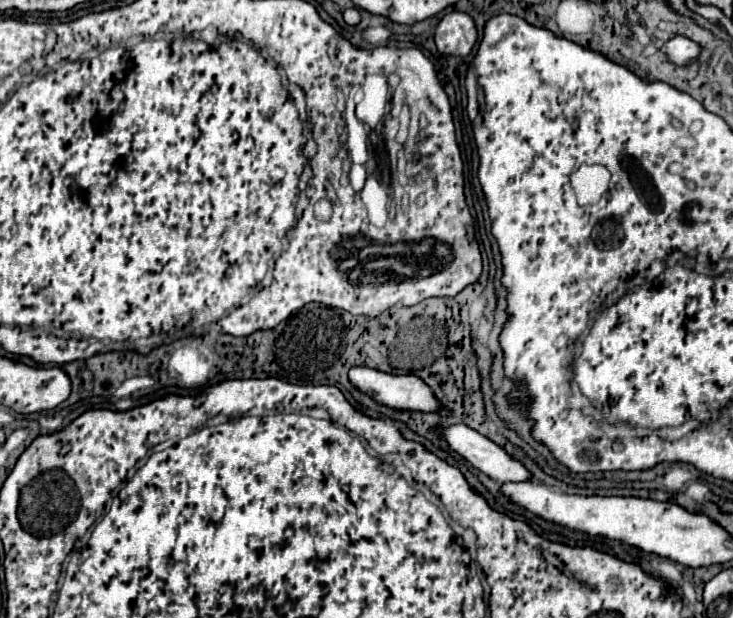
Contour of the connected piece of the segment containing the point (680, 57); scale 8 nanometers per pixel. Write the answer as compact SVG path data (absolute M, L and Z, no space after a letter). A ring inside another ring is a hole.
M680 35L674 37L674 39L670 39L666 47L668 47L668 59L672 63L676 63L676 65L688 65L700 53L700 45L698 43L690 41L686 37L680 37Z

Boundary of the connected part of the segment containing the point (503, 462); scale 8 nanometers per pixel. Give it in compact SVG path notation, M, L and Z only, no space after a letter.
M452 425L442 429L442 435L450 443L450 449L460 453L476 469L500 483L520 483L530 481L532 477L524 463L510 457L500 445L466 425Z

